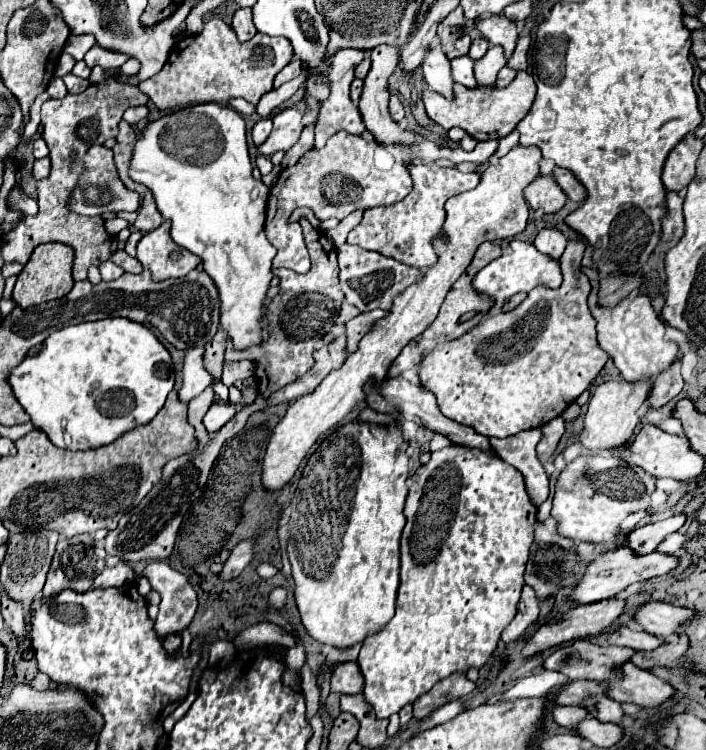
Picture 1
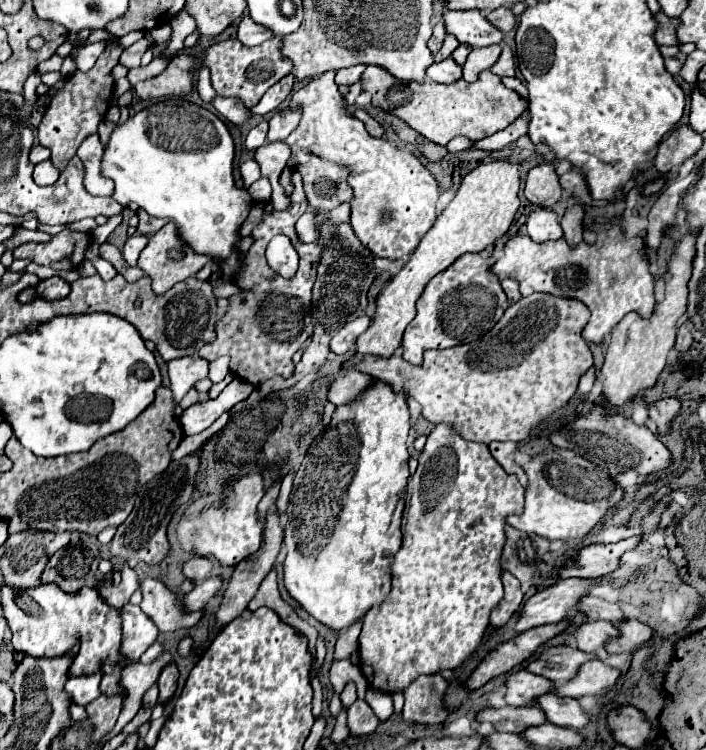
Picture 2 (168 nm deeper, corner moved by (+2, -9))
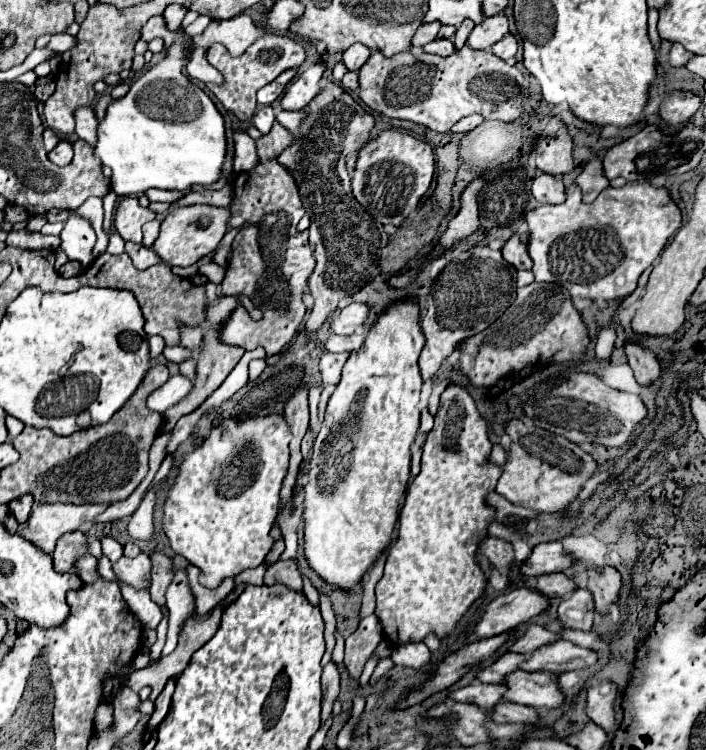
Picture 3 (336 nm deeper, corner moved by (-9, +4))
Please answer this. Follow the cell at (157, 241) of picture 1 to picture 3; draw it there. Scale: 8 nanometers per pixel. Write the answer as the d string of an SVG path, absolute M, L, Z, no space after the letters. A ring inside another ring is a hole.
M206 204L174 206L162 222L160 236L154 242L154 252L168 266L174 266L174 264L192 266L218 246L218 242L222 240L222 236L228 230L228 220L230 220L228 208L216 208L216 206L206 206Z

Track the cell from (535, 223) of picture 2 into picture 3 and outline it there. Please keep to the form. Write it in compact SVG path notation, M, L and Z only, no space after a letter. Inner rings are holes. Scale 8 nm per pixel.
M540 172L534 178L532 184L532 194L538 202L548 202L548 204L562 204L564 202L564 184L560 176L550 176L546 172Z

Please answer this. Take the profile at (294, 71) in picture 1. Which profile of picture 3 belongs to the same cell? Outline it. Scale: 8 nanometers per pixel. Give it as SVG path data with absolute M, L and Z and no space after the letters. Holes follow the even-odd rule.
M286 70L282 72L282 76L278 76L278 80L272 80L266 88L260 88L258 90L258 104L264 106L264 104L272 104L274 100L280 98L280 94L284 92L286 84L296 76L296 70Z

